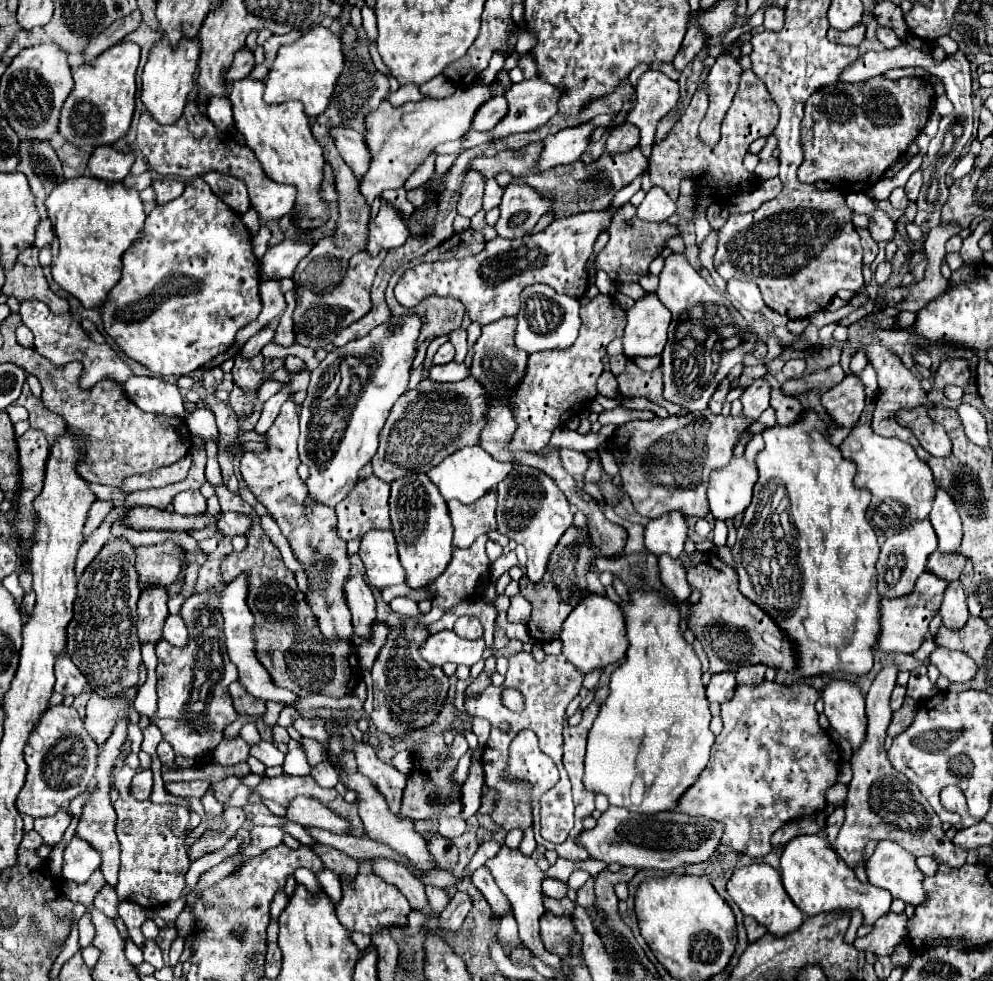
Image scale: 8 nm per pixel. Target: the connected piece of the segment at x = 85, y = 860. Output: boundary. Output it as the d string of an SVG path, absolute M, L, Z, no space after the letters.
M73 838L65 848L65 862L63 862L63 876L65 880L85 884L91 874L99 868L101 856L99 852L81 838Z

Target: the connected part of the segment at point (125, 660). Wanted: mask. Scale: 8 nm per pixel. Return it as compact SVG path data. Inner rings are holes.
M115 538L107 542L95 560L85 568L77 580L77 600L75 614L67 626L67 654L73 664L83 672L93 692L101 696L111 696L133 686L139 680L137 666L141 662L139 636L137 636L137 600L139 600L139 574L135 572L135 546L125 538Z

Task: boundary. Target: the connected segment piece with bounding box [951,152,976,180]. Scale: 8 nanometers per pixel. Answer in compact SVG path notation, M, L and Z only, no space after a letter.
M971 152L960 158L952 172L952 175L954 175L951 176L953 180L958 180L959 178L963 178L963 176L969 174L969 172L973 169L975 158L976 157Z

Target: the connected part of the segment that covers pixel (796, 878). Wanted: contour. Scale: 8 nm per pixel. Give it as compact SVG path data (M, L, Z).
M817 834L815 836L799 836L799 838L785 844L783 854L781 854L781 878L783 878L783 886L789 894L789 898L807 916L815 916L821 912L833 912L833 910L855 910L855 908L859 908L863 912L863 918L865 918L863 924L875 924L875 920L879 916L883 916L891 906L891 894L889 892L883 892L883 888L875 888L873 884L861 884L855 878L853 870L849 870L845 866L845 862L837 856L837 852L831 848L827 838L821 838Z

